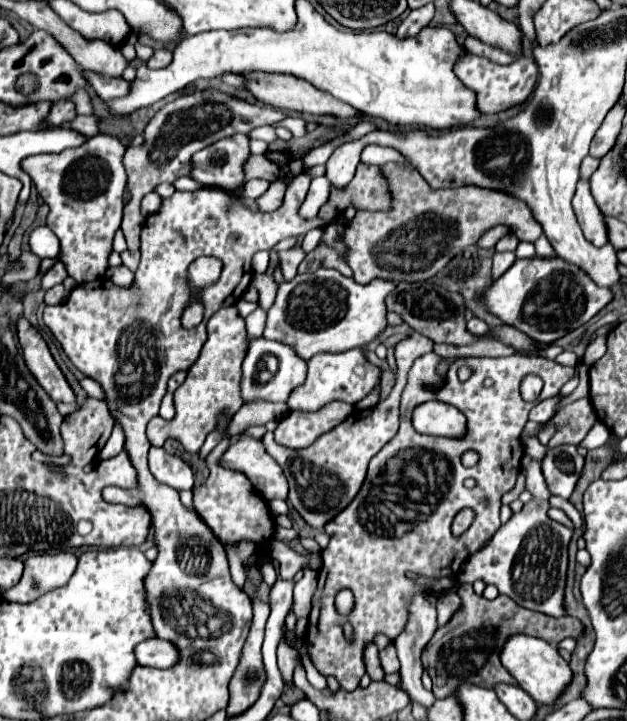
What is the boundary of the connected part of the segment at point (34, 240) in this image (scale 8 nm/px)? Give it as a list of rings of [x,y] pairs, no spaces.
[[[44,225],[30,231],[30,251],[38,257],[56,257],[60,253],[60,239]]]

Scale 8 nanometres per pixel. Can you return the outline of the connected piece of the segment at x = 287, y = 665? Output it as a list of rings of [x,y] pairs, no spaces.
[[[286,625],[282,627],[282,639],[280,639],[280,645],[278,645],[278,667],[282,671],[282,677],[286,683],[292,681],[292,671],[294,667],[300,663],[300,653],[288,645],[288,639],[286,639]]]

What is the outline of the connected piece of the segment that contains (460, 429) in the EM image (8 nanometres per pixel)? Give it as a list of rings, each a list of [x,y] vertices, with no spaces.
[[[426,401],[414,409],[412,425],[418,433],[456,437],[456,435],[464,435],[466,419],[452,405],[440,401]]]

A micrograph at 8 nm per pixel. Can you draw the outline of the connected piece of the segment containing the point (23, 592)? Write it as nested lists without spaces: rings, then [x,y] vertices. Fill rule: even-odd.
[[[57,549],[34,552],[24,561],[24,575],[22,575],[20,583],[16,587],[4,591],[2,597],[8,599],[8,601],[18,601],[18,603],[34,601],[40,595],[44,595],[44,593],[48,593],[52,589],[58,589],[62,585],[66,585],[68,579],[72,577],[74,569],[76,569],[76,563],[78,563],[76,555],[69,550],[64,549],[64,553],[59,553]]]

